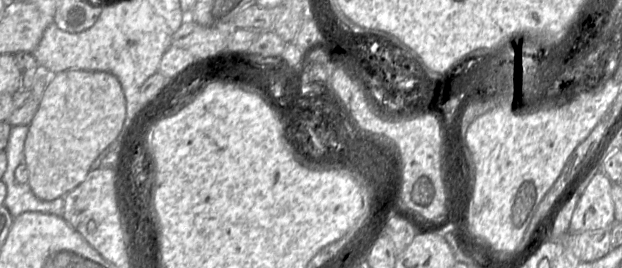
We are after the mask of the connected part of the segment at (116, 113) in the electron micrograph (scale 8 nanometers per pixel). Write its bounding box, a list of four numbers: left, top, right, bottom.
[24,70,126,201]

